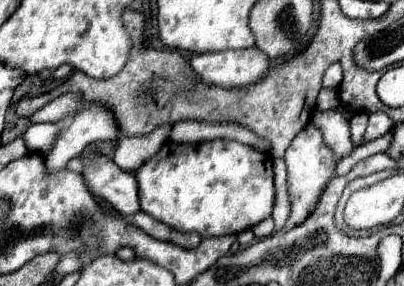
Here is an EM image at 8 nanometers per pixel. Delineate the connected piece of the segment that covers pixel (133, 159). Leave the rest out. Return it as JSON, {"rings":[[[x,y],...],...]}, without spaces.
{"rings":[[[162,126],[146,136],[120,138],[114,162],[126,172],[134,172],[136,166],[142,166],[146,158],[152,158],[162,148],[162,144],[168,140],[168,130],[170,126]]]}

